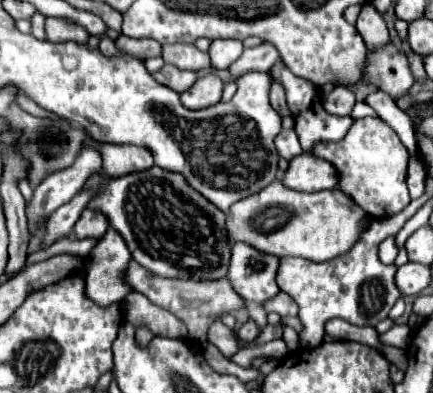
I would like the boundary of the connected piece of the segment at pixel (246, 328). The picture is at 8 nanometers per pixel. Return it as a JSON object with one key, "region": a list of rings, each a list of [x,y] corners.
{"region":[[[252,321],[244,323],[240,329],[238,329],[238,339],[246,343],[246,347],[250,347],[250,343],[258,337],[258,327],[254,327]]]}

